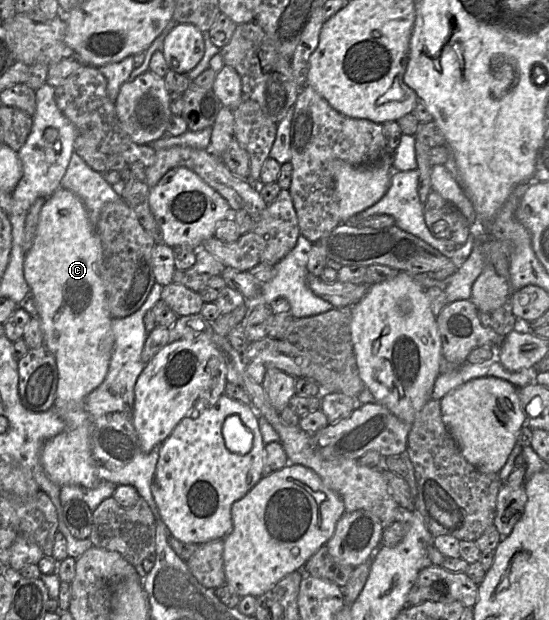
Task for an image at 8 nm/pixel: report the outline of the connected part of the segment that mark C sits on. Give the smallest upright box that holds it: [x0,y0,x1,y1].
[23,189,114,488]

